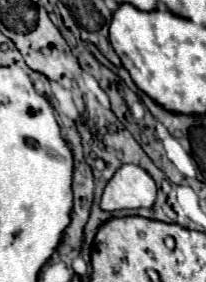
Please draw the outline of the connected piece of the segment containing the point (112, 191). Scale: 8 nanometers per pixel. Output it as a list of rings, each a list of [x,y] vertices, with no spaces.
[[[123,165],[107,183],[101,199],[103,211],[121,209],[151,209],[155,203],[155,181],[137,165]]]

